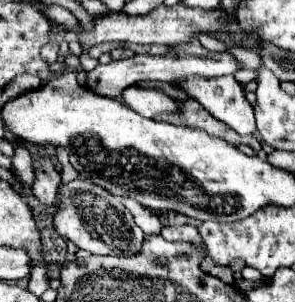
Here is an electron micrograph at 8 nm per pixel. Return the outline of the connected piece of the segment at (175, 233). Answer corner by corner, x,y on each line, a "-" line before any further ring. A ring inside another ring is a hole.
164,225
162,227
162,237
168,241
192,241
200,245
200,233
194,225

